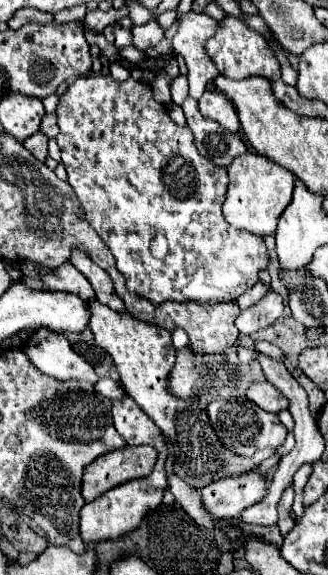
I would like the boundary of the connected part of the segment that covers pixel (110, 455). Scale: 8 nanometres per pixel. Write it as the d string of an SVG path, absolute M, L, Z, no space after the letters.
M124 446L110 450L90 462L82 474L82 496L86 502L102 496L110 488L132 478L148 476L156 464L158 452L150 446Z

